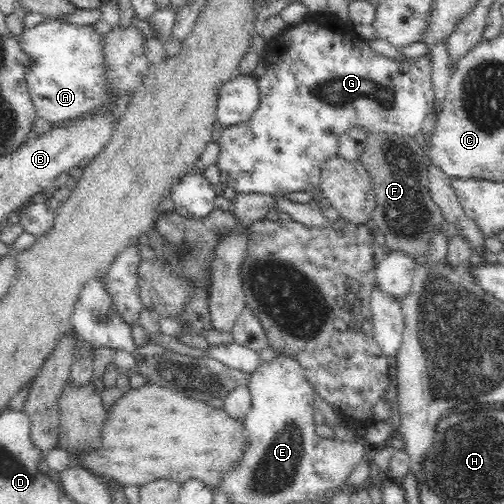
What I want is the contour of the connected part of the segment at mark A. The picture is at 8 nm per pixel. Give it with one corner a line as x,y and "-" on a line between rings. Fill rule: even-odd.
51,18
22,31
19,45
30,56
25,81
38,117
50,123
74,120
78,116
88,116
111,100
104,75
106,61
102,59
102,37
91,26
74,26

